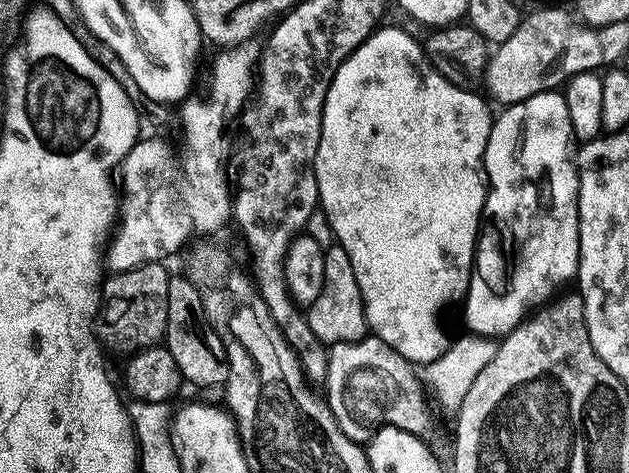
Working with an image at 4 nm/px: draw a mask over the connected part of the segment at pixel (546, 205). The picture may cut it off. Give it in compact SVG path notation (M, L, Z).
M563 91L534 94L522 102L507 105L501 112L504 113L493 119L484 151L484 175L488 185L483 214L486 226L480 229L474 261L475 279L478 284L480 280L484 288L469 287L462 301L467 331L489 338L507 336L529 313L549 303L567 280L576 280L580 265L580 173L574 159L574 133Z

